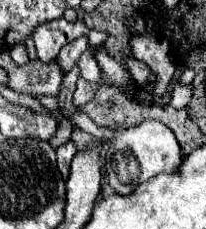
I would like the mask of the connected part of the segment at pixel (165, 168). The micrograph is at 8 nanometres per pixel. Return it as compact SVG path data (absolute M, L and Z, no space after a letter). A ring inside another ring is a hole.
M75 110L73 122L77 128L85 132L111 140L111 148L107 152L107 162L105 162L105 176L109 174L109 184L119 194L131 194L139 184L159 174L179 174L179 166L183 162L181 146L175 134L161 122L147 120L127 130L109 130L109 128L99 128L95 122L91 122L91 118L83 110Z

